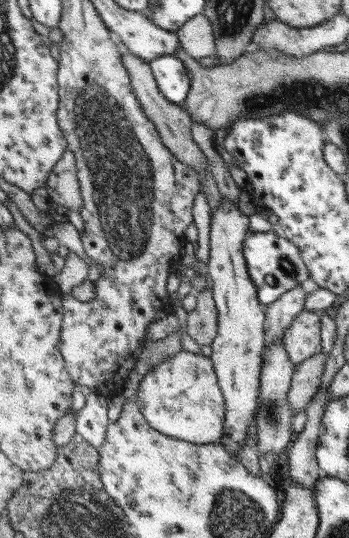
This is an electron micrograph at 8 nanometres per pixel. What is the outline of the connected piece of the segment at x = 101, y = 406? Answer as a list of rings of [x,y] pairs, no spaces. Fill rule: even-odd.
[[[92,392],[86,397],[85,406],[79,411],[76,432],[92,446],[102,448],[108,435],[108,396]]]

